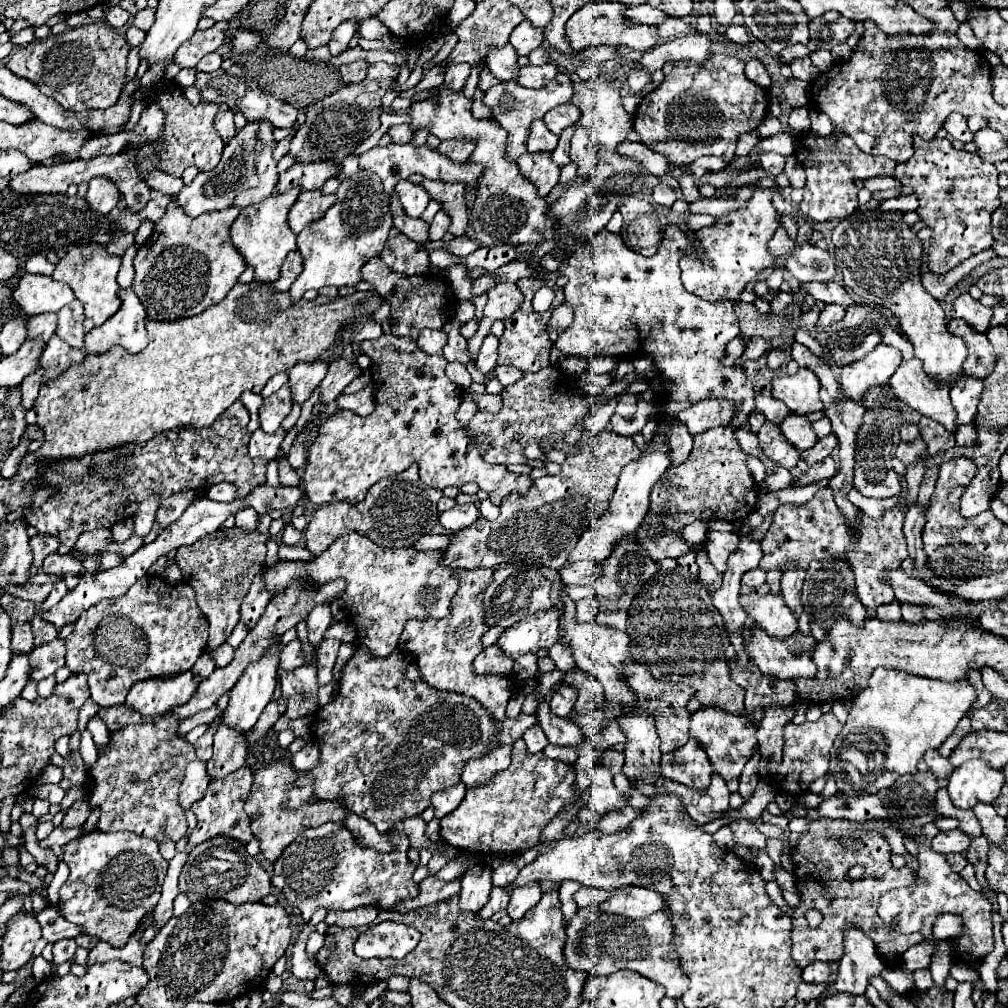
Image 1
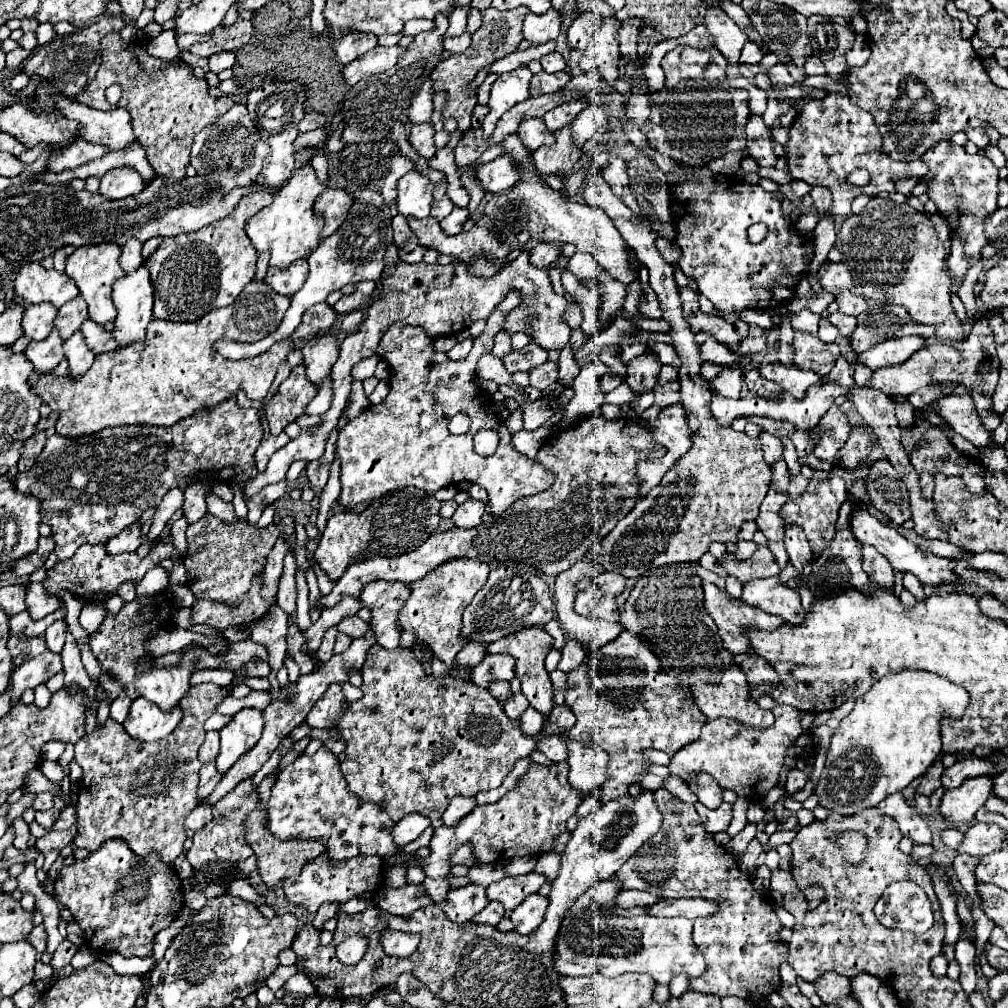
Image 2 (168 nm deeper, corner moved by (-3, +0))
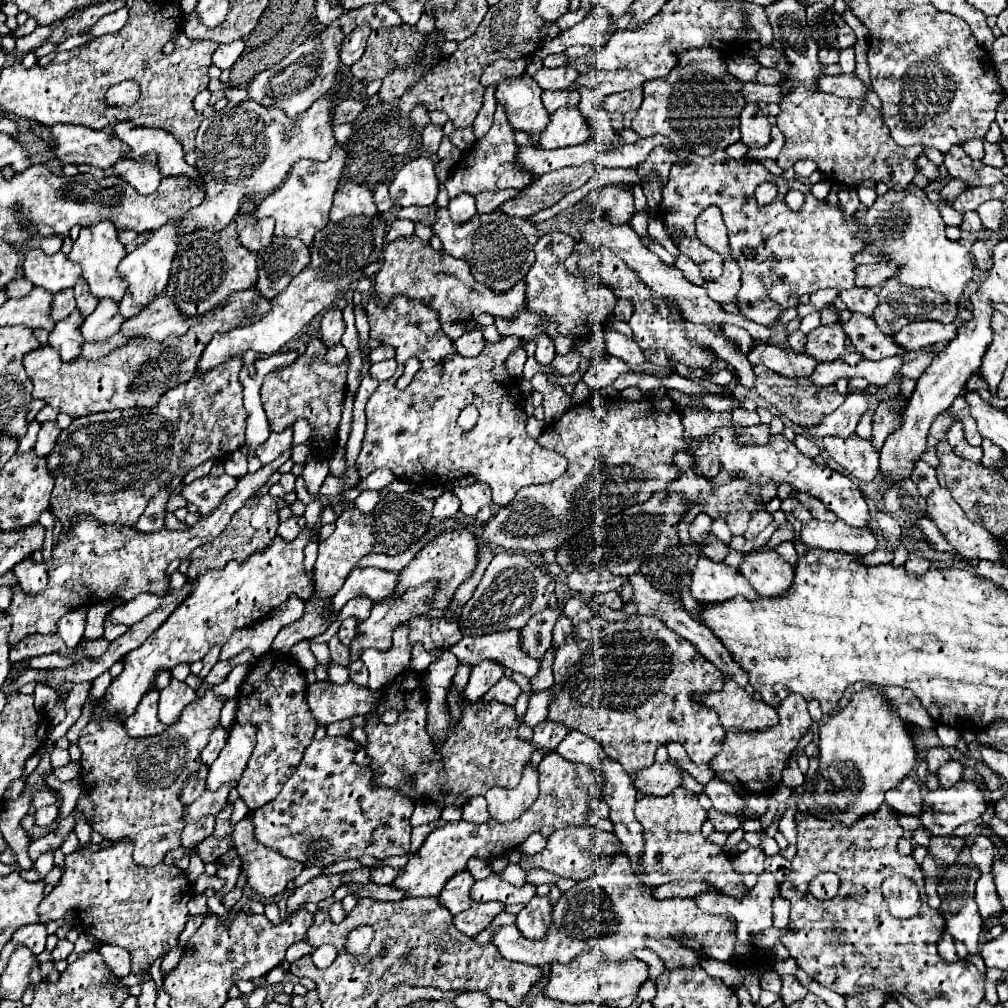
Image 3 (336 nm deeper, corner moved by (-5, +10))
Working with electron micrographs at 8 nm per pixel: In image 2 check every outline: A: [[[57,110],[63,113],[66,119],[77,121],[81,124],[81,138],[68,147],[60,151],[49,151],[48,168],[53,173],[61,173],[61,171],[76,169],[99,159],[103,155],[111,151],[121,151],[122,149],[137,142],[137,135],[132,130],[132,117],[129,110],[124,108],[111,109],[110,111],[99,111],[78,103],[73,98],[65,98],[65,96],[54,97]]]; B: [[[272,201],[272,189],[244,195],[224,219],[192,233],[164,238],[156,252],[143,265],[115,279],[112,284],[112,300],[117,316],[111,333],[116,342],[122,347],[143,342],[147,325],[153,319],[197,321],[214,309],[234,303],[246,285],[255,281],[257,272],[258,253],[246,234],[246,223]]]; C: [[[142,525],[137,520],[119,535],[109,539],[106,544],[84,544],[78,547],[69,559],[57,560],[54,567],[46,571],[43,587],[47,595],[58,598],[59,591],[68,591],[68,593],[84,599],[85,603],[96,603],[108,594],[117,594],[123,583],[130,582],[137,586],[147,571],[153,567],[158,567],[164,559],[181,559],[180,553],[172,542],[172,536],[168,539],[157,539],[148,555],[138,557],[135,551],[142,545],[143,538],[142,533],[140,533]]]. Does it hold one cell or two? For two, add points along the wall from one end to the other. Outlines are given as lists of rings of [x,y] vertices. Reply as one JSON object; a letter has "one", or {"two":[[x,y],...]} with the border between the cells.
{"A":{"two":[[81,138],[83,137],[96,144],[101,144],[109,151]]},"B":{"two":[[144,263],[149,271],[153,287],[153,318]]},"C":{"two":[[105,544],[104,548],[109,553],[134,552]]}}

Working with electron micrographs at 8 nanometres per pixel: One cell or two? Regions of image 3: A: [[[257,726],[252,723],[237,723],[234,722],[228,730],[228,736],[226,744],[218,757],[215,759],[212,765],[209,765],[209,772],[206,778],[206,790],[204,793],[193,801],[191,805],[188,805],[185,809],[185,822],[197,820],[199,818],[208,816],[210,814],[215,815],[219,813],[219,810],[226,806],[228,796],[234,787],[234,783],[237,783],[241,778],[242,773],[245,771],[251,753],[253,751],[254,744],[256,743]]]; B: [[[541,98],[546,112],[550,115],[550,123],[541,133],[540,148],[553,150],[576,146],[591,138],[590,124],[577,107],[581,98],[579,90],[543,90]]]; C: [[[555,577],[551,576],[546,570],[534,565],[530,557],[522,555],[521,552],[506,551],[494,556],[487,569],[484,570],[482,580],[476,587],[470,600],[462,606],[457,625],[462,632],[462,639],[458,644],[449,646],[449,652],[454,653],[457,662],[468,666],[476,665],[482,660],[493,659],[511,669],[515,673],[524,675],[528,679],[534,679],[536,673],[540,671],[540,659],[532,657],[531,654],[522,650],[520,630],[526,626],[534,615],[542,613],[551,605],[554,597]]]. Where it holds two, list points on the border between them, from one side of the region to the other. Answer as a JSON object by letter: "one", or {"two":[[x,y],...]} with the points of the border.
{"A":{"two":[[233,783],[226,781],[216,789],[211,790],[207,788]]},"B":{"two":[[576,106],[560,107],[550,116]]},"C":{"two":[[519,630],[517,628],[509,628],[487,634],[463,636]]}}

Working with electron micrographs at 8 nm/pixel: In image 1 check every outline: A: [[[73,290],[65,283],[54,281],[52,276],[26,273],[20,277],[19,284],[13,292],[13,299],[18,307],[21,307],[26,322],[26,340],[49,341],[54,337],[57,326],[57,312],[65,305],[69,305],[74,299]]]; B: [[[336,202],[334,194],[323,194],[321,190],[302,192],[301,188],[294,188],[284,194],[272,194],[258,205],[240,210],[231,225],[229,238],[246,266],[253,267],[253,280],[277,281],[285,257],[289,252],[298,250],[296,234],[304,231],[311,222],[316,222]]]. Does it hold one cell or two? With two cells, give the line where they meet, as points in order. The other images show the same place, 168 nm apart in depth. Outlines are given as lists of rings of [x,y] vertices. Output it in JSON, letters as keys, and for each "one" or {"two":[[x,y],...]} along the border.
{"A":{"two":[[55,314],[53,312],[41,312],[25,316]]},"B":{"two":[[301,191],[286,215],[288,226],[296,233]]}}

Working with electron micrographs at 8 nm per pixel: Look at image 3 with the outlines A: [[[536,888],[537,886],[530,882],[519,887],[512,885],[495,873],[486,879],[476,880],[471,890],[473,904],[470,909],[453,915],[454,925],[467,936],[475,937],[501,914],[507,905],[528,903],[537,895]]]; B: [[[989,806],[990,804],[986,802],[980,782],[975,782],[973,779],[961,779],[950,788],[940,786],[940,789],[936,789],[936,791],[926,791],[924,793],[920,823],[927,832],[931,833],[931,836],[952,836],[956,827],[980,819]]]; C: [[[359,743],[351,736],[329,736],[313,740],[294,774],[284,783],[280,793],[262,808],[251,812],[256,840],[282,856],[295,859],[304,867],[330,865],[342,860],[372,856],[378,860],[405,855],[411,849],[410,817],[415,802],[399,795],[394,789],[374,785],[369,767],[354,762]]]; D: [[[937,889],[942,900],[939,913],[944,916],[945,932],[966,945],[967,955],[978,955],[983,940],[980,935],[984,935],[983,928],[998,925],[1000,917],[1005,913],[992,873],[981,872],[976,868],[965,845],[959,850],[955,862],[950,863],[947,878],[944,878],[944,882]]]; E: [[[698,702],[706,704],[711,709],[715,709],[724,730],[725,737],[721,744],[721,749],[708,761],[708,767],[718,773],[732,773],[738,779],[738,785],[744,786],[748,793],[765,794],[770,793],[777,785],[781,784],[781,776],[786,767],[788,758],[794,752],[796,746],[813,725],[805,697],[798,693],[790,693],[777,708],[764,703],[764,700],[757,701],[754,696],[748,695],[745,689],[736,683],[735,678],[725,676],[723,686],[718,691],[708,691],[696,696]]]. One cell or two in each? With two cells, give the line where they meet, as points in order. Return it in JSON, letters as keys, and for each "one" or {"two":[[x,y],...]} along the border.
{"A":{"two":[[473,902],[497,900],[506,905]]},"B":"one","C":"one","D":{"two":[[981,872],[974,886],[974,902],[984,926]]},"E":{"two":[[776,708],[778,720],[772,726],[748,731],[736,728],[728,728],[726,730]]}}

